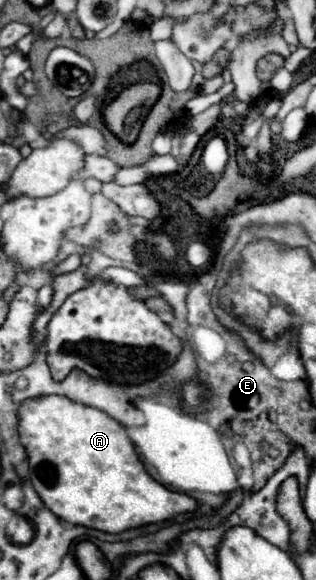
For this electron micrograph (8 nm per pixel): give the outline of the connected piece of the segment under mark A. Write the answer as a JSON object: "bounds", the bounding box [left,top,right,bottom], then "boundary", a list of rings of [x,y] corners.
{"bounds":[17,394,197,534],"boundary":[[[57,394],[27,398],[21,402],[17,414],[19,414],[19,440],[29,458],[31,484],[39,494],[39,498],[43,500],[43,504],[57,518],[63,518],[71,524],[83,524],[101,532],[117,534],[127,528],[163,522],[167,518],[173,518],[175,514],[197,508],[197,502],[191,496],[183,492],[173,492],[163,484],[155,482],[147,474],[125,428],[109,414]]]}

